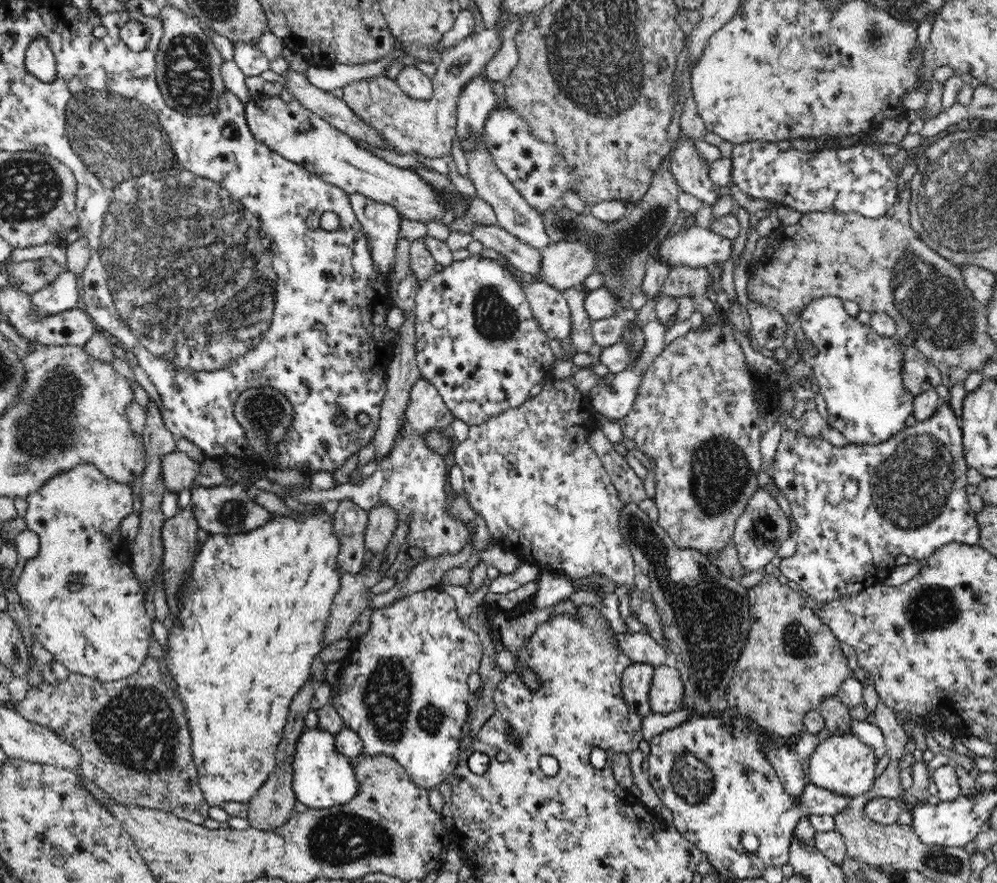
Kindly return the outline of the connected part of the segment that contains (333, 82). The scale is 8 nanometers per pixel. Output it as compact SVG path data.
M396 48L390 56L370 62L370 64L354 64L346 66L344 64L332 64L328 66L313 67L306 71L305 76L316 88L325 92L333 92L337 88L343 88L352 82L364 81L367 78L384 76L384 69L397 58L403 56L402 49Z

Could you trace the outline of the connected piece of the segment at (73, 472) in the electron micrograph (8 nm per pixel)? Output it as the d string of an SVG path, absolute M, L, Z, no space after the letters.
M76 464L70 470L62 470L54 476L50 476L34 493L26 496L27 510L24 520L26 529L34 532L39 537L38 555L31 558L24 564L24 570L15 586L15 590L22 600L22 607L26 610L26 615L31 622L31 629L34 631L35 639L42 645L56 661L62 663L70 673L79 673L92 679L102 682L120 681L128 676L138 674L141 664L148 657L149 640L153 636L152 621L148 618L145 604L145 591L143 586L136 579L129 560L129 544L120 532L120 523L124 518L134 512L134 496L130 483L116 482L113 478L108 478L98 470L93 464Z

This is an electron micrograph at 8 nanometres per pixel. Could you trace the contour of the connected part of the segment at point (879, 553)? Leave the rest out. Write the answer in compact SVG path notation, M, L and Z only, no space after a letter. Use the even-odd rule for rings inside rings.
M947 403L940 405L929 419L918 421L915 426L906 426L898 434L879 445L851 443L844 447L836 447L826 439L823 439L823 437L810 438L802 430L792 432L784 428L775 452L771 477L773 484L789 502L792 510L792 525L798 532L798 546L793 556L780 559L779 569L781 574L788 579L788 582L792 581L800 585L814 601L820 604L852 595L878 583L885 583L885 580L896 569L894 567L896 567L898 556L909 556L911 560L917 559L918 562L921 562L923 559L929 559L936 550L950 543L976 545L980 537L980 527L978 527L976 517L974 517L975 512L970 507L969 495L966 493L966 485L968 485L966 471L968 469L969 466L964 456L963 434L960 431L960 426L958 426L952 407Z

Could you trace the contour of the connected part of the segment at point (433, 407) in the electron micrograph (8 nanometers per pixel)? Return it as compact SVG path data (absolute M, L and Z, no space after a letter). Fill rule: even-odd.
M420 380L410 388L410 403L406 406L404 414L404 422L400 428L400 434L396 436L392 450L384 456L380 461L377 469L367 479L364 479L358 486L349 486L348 483L341 484L331 489L323 489L312 491L312 489L304 492L296 492L290 494L301 504L316 504L321 505L329 500L344 500L351 498L351 501L356 503L360 508L369 511L380 505L388 505L390 509L394 509L397 525L406 523L408 525L408 534L405 539L406 550L409 548L420 549L425 553L425 559L442 558L442 556L452 556L458 554L460 550L464 550L471 543L472 536L468 525L463 520L458 520L453 514L449 514L448 491L446 486L449 485L450 468L446 466L446 454L439 454L437 450L430 448L425 442L425 438L432 432L438 431L442 433L442 437L450 444L454 441L451 424L454 421L454 416L450 409L444 404L440 393L434 385Z

